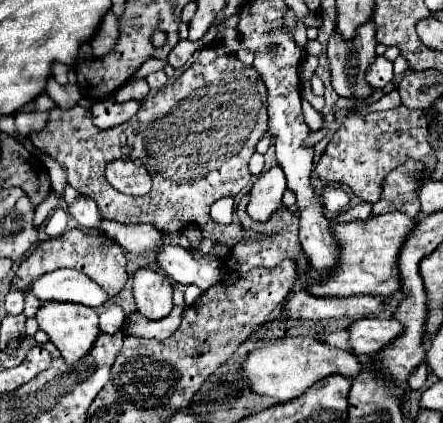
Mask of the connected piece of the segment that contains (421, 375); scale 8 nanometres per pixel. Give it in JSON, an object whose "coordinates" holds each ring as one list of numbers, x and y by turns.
{"coordinates":[[419,364,419,366,411,372,409,388,411,388,411,390,419,390,419,388,425,384,425,378,427,378,427,366,425,366,425,364]]}

